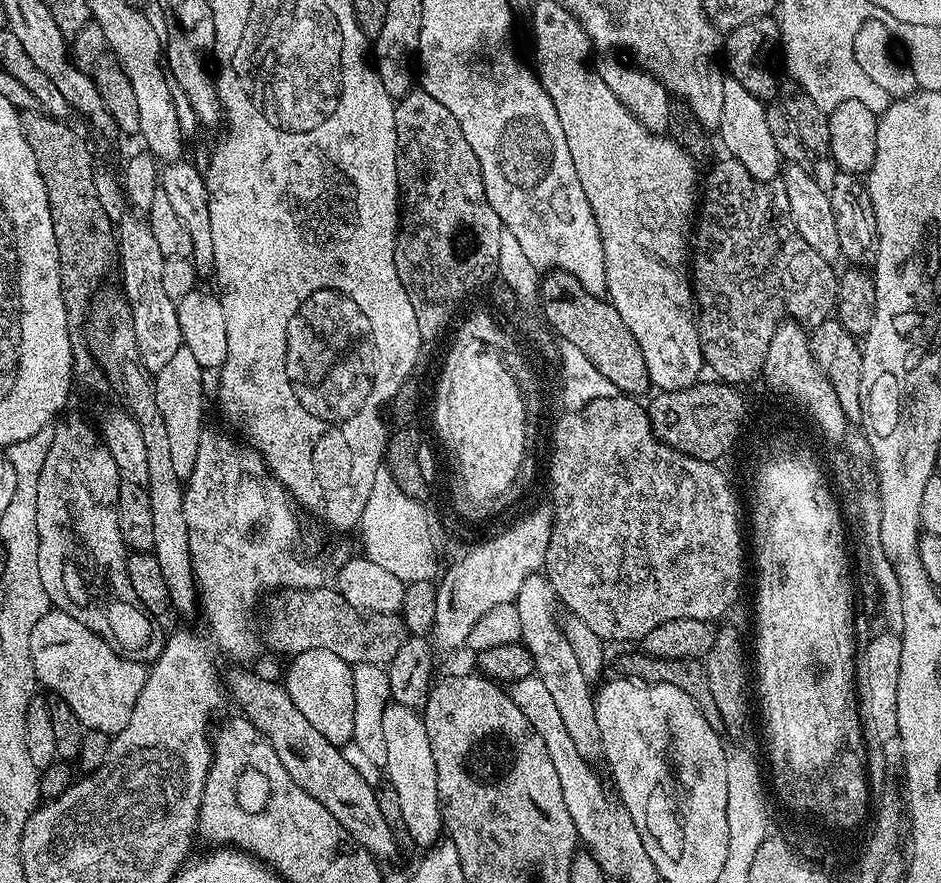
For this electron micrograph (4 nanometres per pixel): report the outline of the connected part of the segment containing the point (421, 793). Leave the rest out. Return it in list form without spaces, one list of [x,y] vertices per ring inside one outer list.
[[[395,702],[389,703],[386,714],[382,714],[382,727],[386,737],[386,762],[383,767],[386,769],[387,783],[398,790],[398,798],[402,802],[402,818],[406,821],[411,843],[421,844],[421,849],[427,850],[442,836],[438,774],[434,770],[430,734],[426,734],[423,719],[413,709]]]

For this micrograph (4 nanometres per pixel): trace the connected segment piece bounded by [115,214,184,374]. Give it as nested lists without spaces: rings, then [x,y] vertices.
[[[127,214],[115,225],[116,247],[118,249],[118,272],[124,279],[122,291],[130,302],[134,314],[134,334],[138,338],[140,361],[150,374],[158,373],[170,358],[182,347],[184,339],[178,326],[176,301],[170,299],[162,287],[162,262],[164,255],[158,250],[154,230],[150,230],[147,219],[136,214]]]

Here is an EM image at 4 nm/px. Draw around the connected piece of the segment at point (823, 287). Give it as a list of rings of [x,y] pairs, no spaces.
[[[717,159],[707,169],[708,177],[702,180],[694,251],[690,256],[690,279],[705,365],[710,372],[712,368],[717,381],[744,386],[747,380],[756,380],[761,375],[770,340],[780,324],[791,318],[805,329],[814,330],[835,313],[838,272],[798,234],[783,179],[759,180],[742,162],[723,159]]]

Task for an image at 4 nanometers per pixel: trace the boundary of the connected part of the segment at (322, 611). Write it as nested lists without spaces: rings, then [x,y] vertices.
[[[332,586],[293,588],[285,591],[283,596],[284,600],[274,601],[268,612],[264,632],[262,628],[262,644],[265,649],[285,652],[288,658],[306,650],[330,650],[330,654],[338,654],[338,658],[353,666],[386,666],[410,635],[399,615],[358,610]]]

